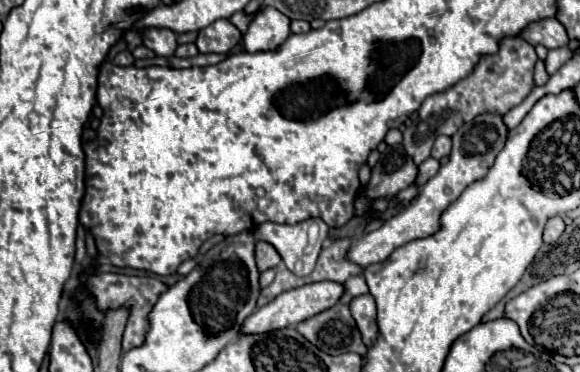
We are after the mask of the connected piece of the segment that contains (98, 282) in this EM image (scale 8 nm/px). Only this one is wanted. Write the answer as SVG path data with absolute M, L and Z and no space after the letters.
M100 273L100 275L92 275L86 279L86 289L96 299L96 305L100 307L100 311L112 311L112 309L120 309L120 307L126 307L130 311L122 339L122 348L127 352L144 343L144 335L148 333L148 311L152 311L152 303L156 303L156 299L160 297L160 291L166 291L168 287L156 277Z

